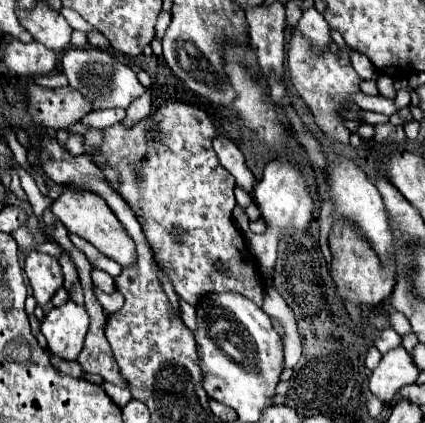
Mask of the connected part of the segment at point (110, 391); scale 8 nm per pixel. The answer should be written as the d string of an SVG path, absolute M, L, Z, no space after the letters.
M105 381L105 383L103 383L103 389L105 389L105 393L115 401L115 405L117 405L117 407L127 405L127 403L133 399L127 387L117 387L117 385L113 385L113 383L107 383L107 381Z

